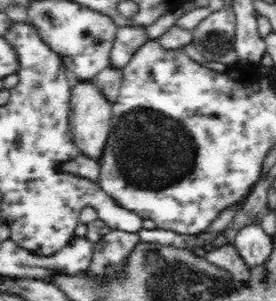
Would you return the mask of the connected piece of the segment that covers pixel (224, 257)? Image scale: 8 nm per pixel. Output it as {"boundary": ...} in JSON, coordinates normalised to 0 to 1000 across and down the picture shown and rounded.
{"boundary":[[[804,794],[793,807],[754,821],[743,854],[761,874],[822,897],[848,920],[848,934],[895,947],[906,890],[841,807]]]}

